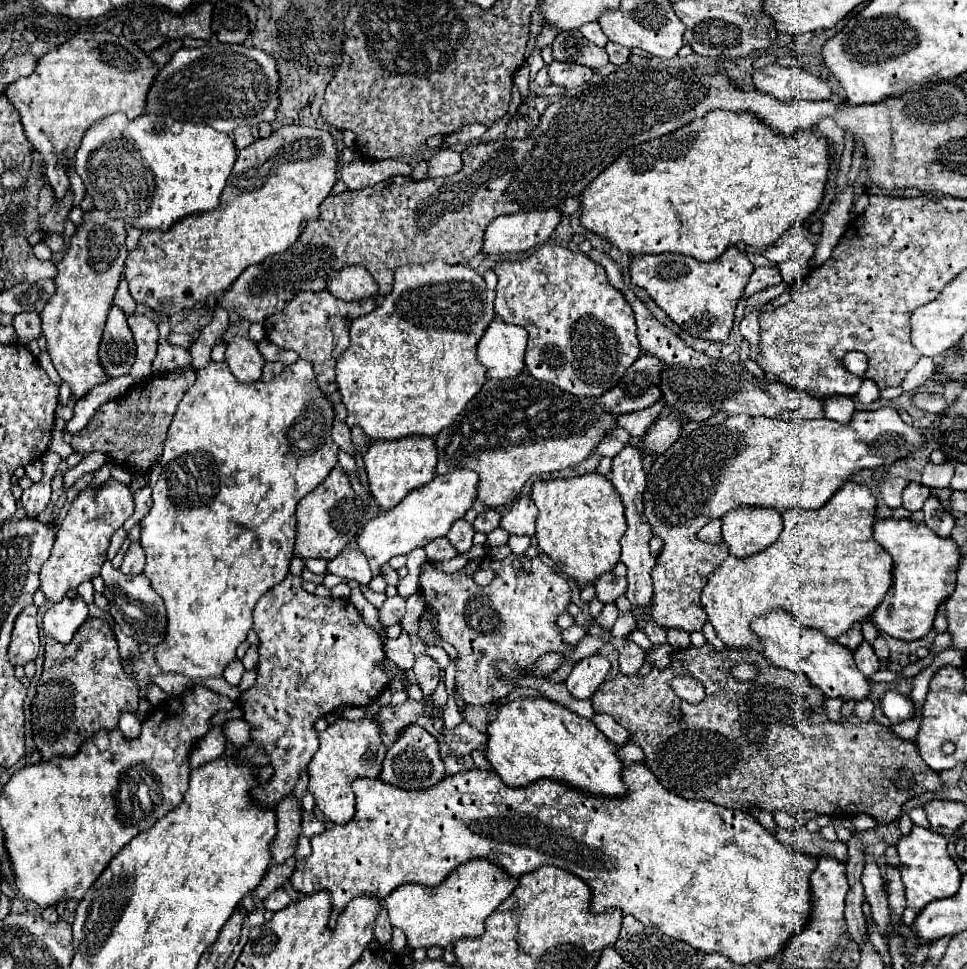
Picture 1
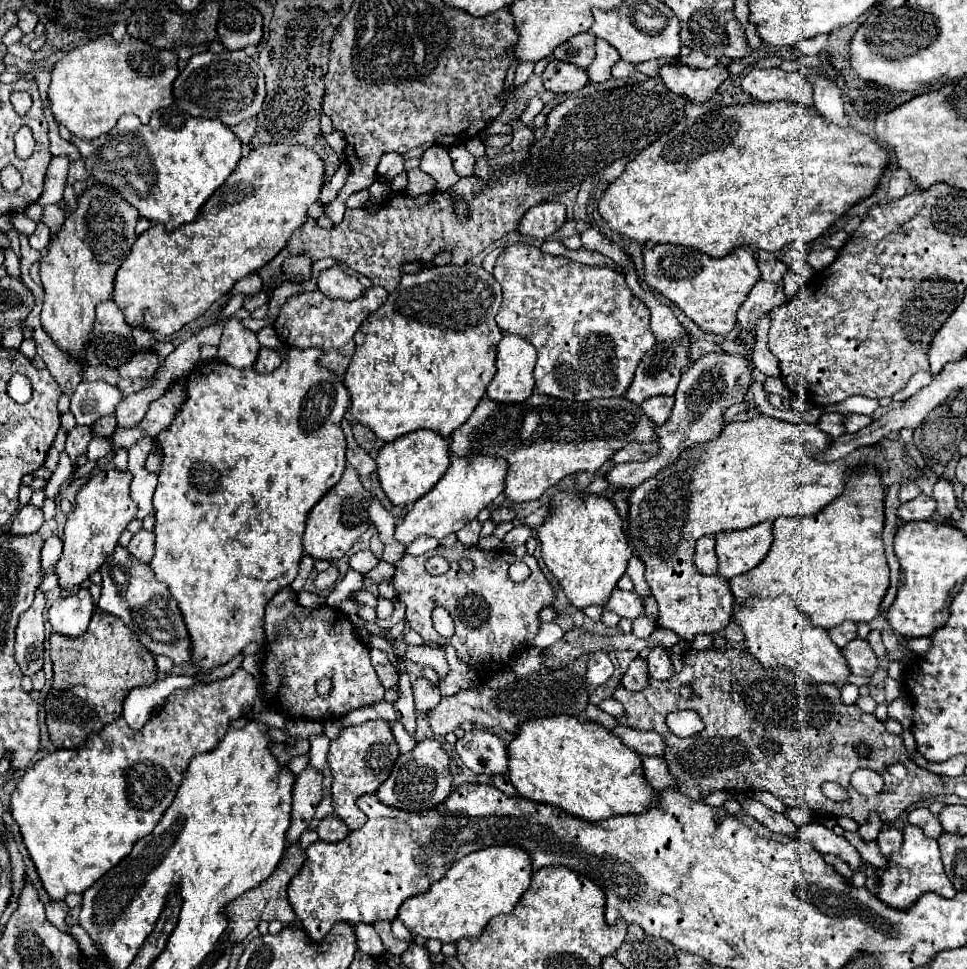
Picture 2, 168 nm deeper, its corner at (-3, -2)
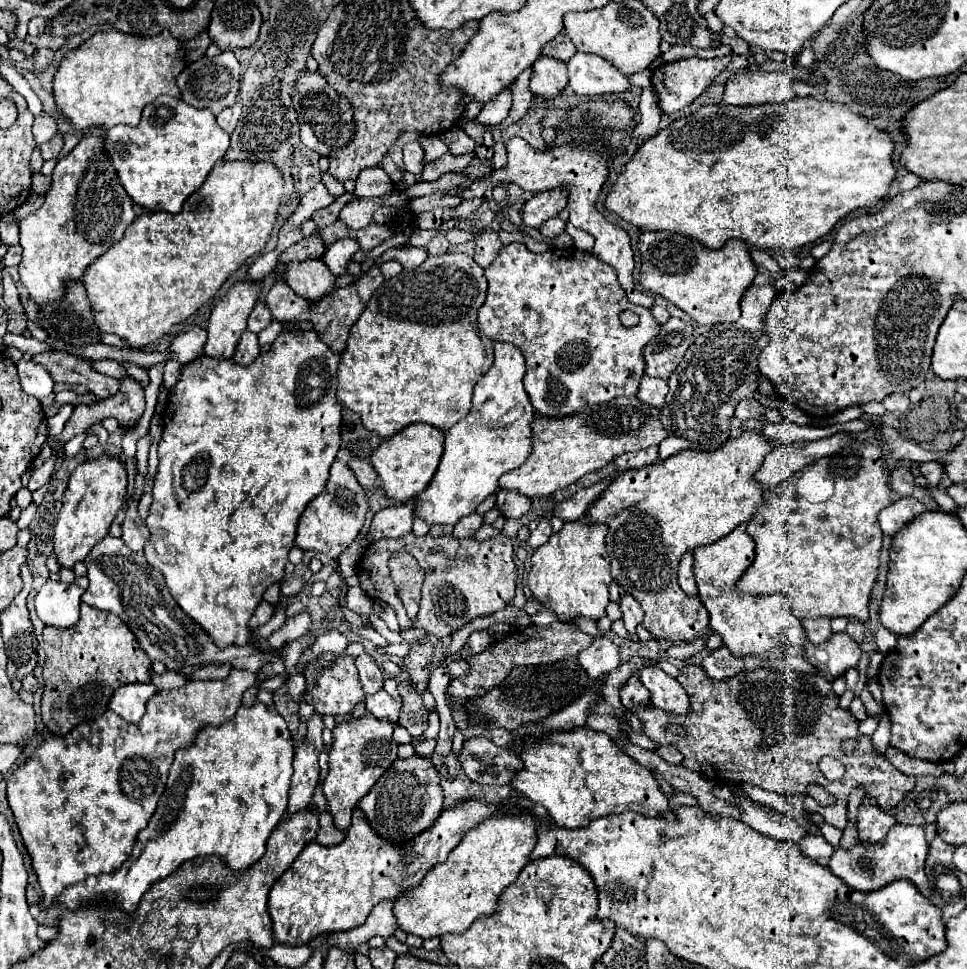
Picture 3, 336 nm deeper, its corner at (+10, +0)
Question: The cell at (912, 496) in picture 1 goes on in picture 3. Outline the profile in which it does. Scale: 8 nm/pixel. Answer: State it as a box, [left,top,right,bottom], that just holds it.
[878,497,926,537]

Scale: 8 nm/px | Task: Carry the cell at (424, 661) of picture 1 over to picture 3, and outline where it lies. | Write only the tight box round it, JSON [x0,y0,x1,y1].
[398,681,428,739]

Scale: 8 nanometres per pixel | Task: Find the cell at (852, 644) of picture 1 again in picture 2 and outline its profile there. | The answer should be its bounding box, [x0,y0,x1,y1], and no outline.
[827,621,857,649]

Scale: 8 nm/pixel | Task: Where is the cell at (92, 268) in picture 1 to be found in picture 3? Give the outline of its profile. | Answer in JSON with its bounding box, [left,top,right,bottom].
[20,129,136,305]

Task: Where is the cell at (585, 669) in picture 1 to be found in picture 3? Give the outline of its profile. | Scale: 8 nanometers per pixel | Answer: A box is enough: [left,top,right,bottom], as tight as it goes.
[578,637,620,675]

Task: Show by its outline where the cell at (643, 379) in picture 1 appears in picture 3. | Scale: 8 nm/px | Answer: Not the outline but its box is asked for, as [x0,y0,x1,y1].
[644,317,692,379]

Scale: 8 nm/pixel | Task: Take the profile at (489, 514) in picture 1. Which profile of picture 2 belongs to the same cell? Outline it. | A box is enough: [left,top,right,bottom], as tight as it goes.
[491,507,515,523]

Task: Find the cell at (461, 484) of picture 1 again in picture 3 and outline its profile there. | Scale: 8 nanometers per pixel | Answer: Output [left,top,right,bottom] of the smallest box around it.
[414,343,534,525]

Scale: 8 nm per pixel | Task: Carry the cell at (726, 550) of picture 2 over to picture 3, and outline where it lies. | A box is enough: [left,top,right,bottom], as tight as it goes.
[694,525,806,661]

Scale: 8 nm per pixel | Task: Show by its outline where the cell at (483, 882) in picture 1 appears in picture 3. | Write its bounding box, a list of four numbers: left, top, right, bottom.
[394,815,536,939]

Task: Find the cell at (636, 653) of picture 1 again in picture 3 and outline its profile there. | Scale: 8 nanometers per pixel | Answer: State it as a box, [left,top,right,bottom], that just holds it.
[620,675,650,709]

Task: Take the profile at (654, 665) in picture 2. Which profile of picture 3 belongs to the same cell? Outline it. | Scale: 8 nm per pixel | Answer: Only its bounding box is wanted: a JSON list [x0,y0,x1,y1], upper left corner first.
[640,665,688,713]

